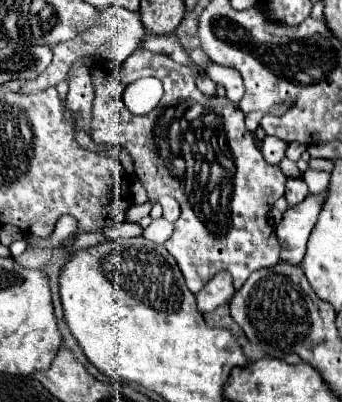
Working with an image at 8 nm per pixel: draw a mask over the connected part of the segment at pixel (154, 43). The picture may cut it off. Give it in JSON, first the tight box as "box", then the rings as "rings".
{"box":[143,34,193,64],"rings":[[[147,34],[145,42],[143,42],[143,48],[159,52],[159,54],[165,54],[165,56],[173,58],[179,64],[193,64],[193,60],[189,58],[187,50],[183,48],[183,44],[173,34],[169,34],[169,38],[153,38],[153,36]]]}

